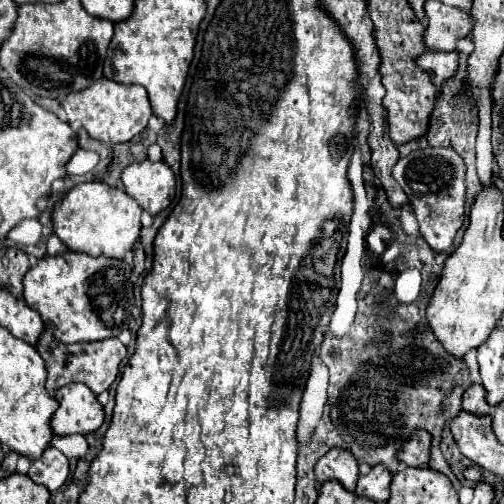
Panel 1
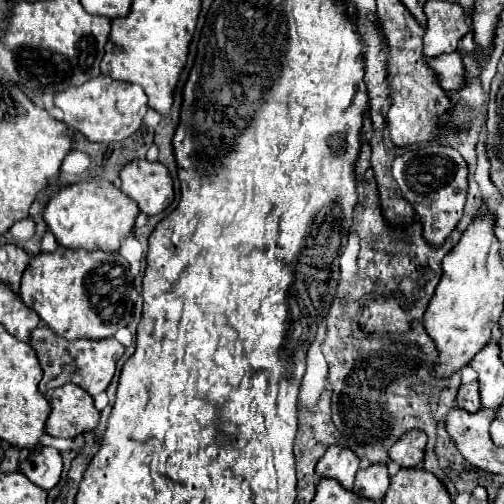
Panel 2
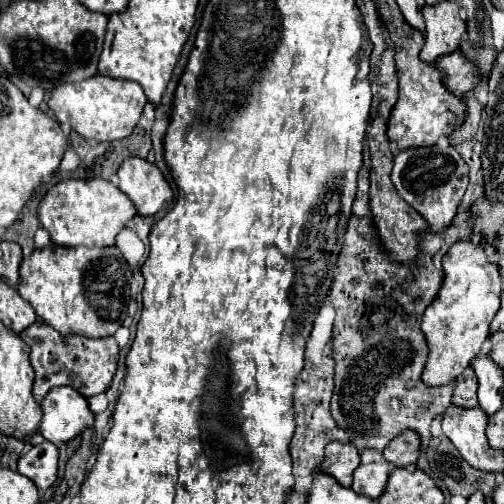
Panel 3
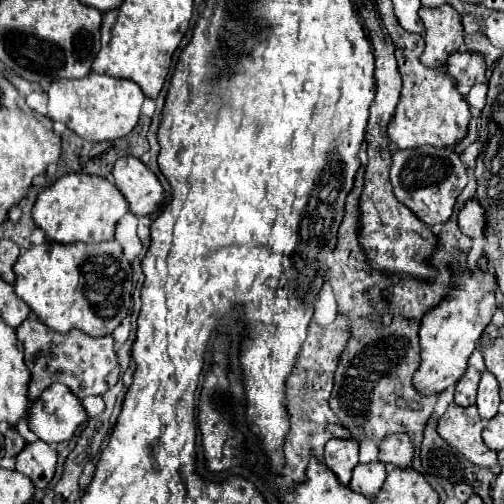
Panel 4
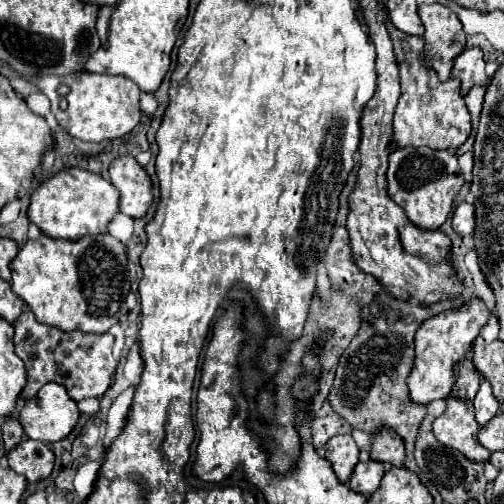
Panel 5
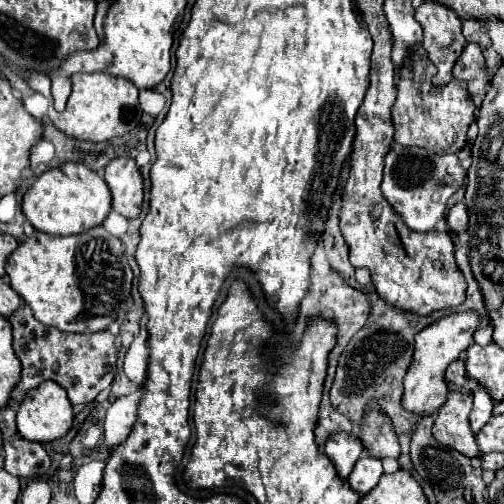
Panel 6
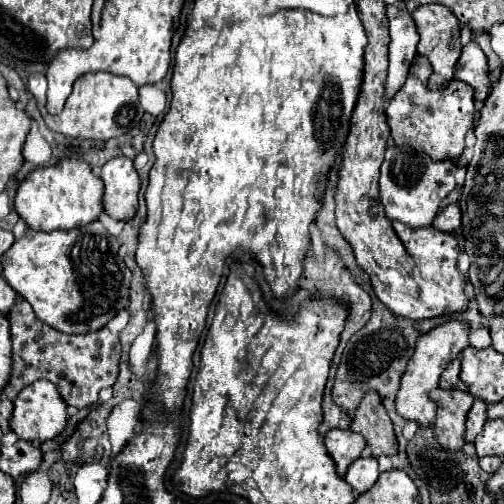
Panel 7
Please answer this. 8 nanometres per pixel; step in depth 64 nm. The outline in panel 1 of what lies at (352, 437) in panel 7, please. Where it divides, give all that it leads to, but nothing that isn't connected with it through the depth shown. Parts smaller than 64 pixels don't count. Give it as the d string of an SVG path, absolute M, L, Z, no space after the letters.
M332 448L316 462L314 474L320 484L338 480L348 492L354 492L358 480L358 460L346 448Z

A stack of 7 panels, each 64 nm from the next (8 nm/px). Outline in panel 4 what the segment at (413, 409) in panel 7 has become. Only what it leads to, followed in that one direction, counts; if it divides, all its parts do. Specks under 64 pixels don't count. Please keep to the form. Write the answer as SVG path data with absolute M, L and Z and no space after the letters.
M480 268L476 272L456 270L456 288L452 296L444 300L440 306L430 310L420 324L420 366L414 372L412 384L420 396L440 394L446 388L454 386L464 368L468 366L468 358L478 346L484 328L490 324L496 310L496 278Z

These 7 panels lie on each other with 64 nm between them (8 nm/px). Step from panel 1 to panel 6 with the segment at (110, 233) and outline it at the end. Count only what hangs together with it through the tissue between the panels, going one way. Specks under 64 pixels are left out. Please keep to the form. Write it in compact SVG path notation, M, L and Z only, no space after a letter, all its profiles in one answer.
M68 162L42 172L22 196L26 220L40 232L70 236L100 224L110 212L110 192L104 180L80 162Z

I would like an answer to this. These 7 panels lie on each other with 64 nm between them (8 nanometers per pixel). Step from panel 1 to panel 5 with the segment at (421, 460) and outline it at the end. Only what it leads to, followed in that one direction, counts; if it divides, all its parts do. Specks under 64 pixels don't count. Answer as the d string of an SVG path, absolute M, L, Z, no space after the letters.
M378 428L370 444L370 458L390 462L400 468L404 464L404 442L392 428Z

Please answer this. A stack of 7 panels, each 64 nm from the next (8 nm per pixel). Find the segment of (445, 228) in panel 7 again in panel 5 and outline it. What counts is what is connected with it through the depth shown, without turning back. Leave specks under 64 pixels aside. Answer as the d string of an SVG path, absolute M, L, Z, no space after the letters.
M462 202L456 206L452 216L452 228L460 236L470 236L474 232L474 208L470 202Z

